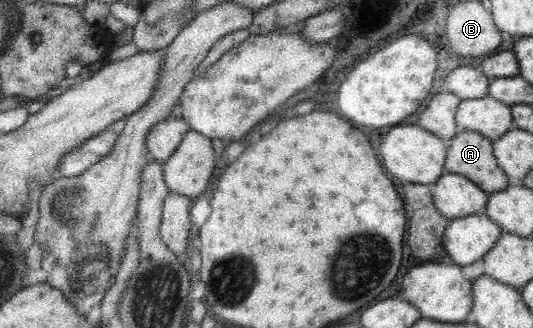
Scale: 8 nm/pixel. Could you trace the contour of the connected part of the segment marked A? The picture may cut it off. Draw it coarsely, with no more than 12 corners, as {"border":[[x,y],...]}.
{"border":[[459,130],[448,141],[444,167],[488,195],[507,176],[492,140]]}

